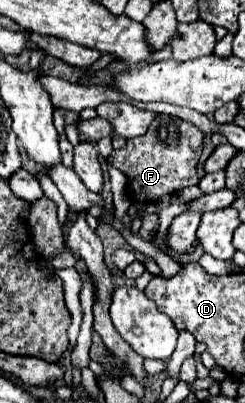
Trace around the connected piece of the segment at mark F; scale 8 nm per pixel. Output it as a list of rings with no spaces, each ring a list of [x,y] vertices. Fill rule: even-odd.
[[[158,115],[148,131],[138,139],[128,139],[120,151],[112,151],[108,165],[120,169],[128,177],[128,185],[134,197],[144,197],[156,203],[166,193],[176,193],[188,185],[198,183],[198,159],[202,153],[204,133],[178,117]]]

